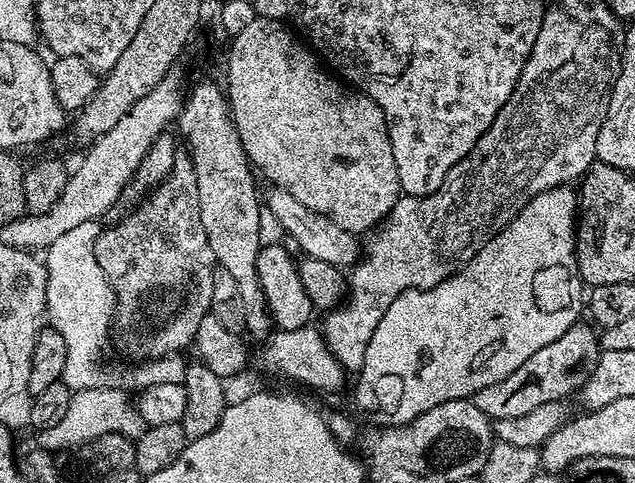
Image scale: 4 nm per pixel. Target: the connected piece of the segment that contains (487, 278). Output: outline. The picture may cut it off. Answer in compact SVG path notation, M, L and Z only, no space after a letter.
M560 187L545 191L531 199L502 231L496 233L494 237L490 237L479 248L477 255L473 255L473 259L469 259L469 263L458 269L449 279L437 283L437 287L432 289L406 289L404 293L397 295L397 299L393 299L393 303L389 303L385 315L381 315L381 323L377 323L377 331L373 331L373 339L369 339L369 343L365 347L363 368L357 373L359 386L355 389L356 407L365 416L372 417L375 420L372 422L376 426L408 425L413 419L417 419L417 415L421 415L441 403L471 399L474 398L477 391L481 391L481 387L501 383L501 379L513 375L513 371L517 371L517 367L521 367L521 363L525 363L525 359L537 355L537 351L541 351L541 347L549 347L549 343L561 339L561 335L565 335L565 331L569 331L577 324L580 320L579 312L584 312L585 309L585 282L579 276L575 258L575 227L578 212L579 198L574 188Z

